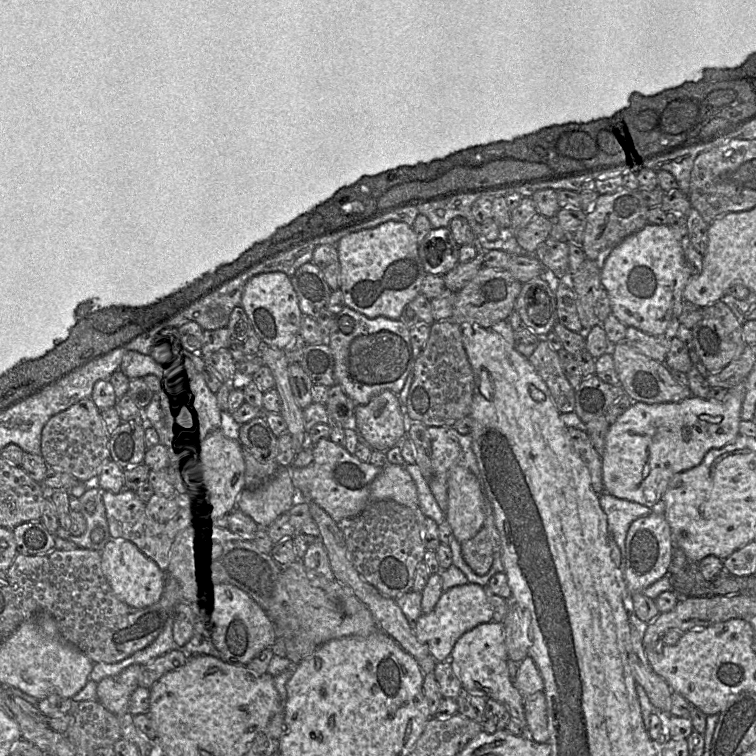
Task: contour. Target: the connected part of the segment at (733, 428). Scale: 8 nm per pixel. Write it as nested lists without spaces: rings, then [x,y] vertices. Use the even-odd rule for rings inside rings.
[[[744,383],[730,388],[722,402],[695,396],[673,403],[633,402],[630,408],[610,424],[605,437],[602,456],[604,493],[663,512],[663,495],[672,477],[696,467],[710,449],[722,448],[739,435],[741,408],[745,397]]]

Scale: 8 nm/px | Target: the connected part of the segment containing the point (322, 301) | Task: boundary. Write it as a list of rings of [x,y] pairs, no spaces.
[[[313,262],[300,266],[290,279],[304,316],[316,319],[322,311],[328,309],[332,290]]]

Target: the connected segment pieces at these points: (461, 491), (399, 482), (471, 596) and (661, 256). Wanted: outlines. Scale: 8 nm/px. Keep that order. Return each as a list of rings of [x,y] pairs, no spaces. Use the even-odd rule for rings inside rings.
[[[452,466],[448,470],[447,492],[446,521],[455,539],[462,544],[484,527],[486,516],[480,480],[465,467]]]
[[[389,464],[372,482],[369,504],[384,500],[393,500],[410,508],[419,507],[416,484],[404,467]]]
[[[468,583],[455,586],[444,592],[433,615],[422,615],[417,623],[415,635],[421,644],[428,647],[430,653],[439,662],[451,662],[451,654],[456,642],[465,633],[483,624],[494,623],[492,595],[487,587]]]
[[[647,224],[611,251],[601,269],[601,284],[608,292],[612,314],[626,327],[660,336],[674,324],[677,332],[683,290],[691,278],[684,257],[684,242],[667,225]]]

